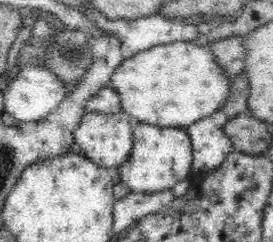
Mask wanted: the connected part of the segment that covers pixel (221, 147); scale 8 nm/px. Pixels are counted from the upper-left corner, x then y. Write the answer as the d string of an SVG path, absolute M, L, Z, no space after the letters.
M205 117L185 128L193 147L192 170L196 178L220 165L234 148L231 139L211 117Z

